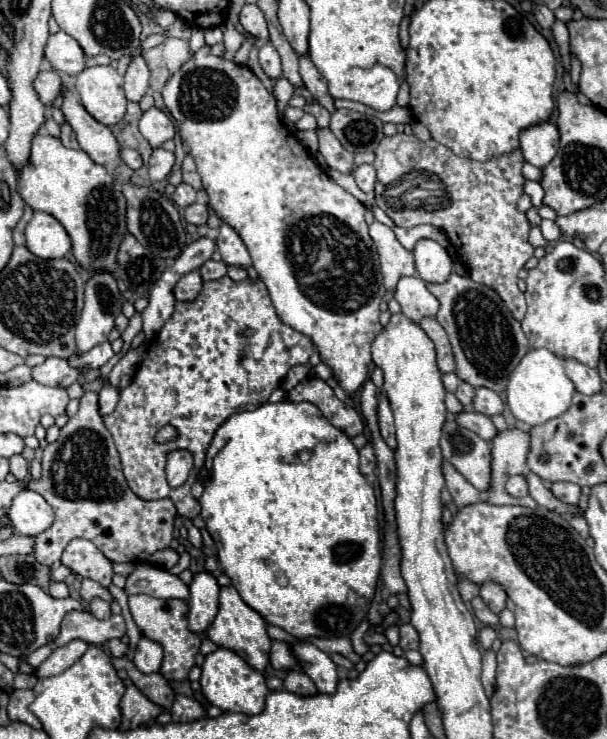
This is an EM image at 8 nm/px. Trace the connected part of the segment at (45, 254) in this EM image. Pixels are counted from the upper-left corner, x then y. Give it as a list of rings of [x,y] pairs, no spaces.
[[[35,212],[31,222],[25,228],[27,248],[45,260],[63,258],[71,250],[69,234],[63,224],[47,212]]]

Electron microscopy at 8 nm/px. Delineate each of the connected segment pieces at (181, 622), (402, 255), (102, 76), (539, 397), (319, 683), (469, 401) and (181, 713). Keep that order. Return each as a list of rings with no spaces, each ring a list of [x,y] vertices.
[[[129,596],[129,610],[139,626],[141,634],[159,642],[163,646],[163,664],[161,664],[161,674],[167,680],[185,680],[189,670],[195,666],[195,656],[199,652],[201,642],[205,640],[203,632],[191,632],[189,622],[187,622],[187,612],[189,606],[185,600],[171,598],[171,600],[159,600],[153,596]]]
[[[377,220],[369,226],[369,236],[373,238],[375,248],[379,252],[383,284],[387,290],[395,290],[399,278],[415,274],[413,254],[399,244],[399,240],[395,238],[395,234],[389,226],[385,226]]]
[[[111,66],[85,68],[77,76],[75,92],[85,110],[105,126],[117,124],[125,114],[127,98],[123,94],[123,76]]]
[[[531,348],[513,370],[507,384],[507,404],[513,416],[529,426],[543,424],[567,412],[573,394],[575,394],[575,386],[565,374],[563,360],[553,352],[549,352],[547,348]]]
[[[293,644],[293,654],[297,656],[299,664],[303,666],[305,674],[311,676],[317,690],[321,694],[333,694],[337,690],[337,666],[333,664],[331,656],[315,648],[313,644]]]
[[[461,382],[459,388],[457,388],[457,392],[455,392],[457,400],[463,404],[465,410],[473,408],[473,394],[475,394],[475,388],[471,384],[467,384],[467,382]]]
[[[177,696],[171,708],[171,716],[173,716],[173,722],[193,722],[193,720],[205,718],[207,712],[195,698]]]

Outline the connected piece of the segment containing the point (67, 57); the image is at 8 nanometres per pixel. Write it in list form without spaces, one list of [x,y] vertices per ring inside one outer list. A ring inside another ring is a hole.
[[[57,32],[49,36],[45,58],[57,72],[65,74],[79,74],[85,68],[85,52],[81,52],[81,46],[77,40],[73,40],[67,32]]]

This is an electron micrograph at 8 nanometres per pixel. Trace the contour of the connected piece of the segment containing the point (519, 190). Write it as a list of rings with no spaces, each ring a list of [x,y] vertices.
[[[395,134],[385,136],[381,144],[375,148],[375,170],[377,170],[377,186],[375,186],[375,200],[381,210],[387,212],[389,218],[397,226],[411,228],[419,224],[433,224],[441,228],[451,244],[457,248],[465,268],[469,270],[471,280],[493,288],[515,320],[523,320],[525,316],[525,296],[517,288],[517,274],[525,266],[525,262],[533,256],[533,246],[527,242],[529,234],[529,222],[523,212],[517,210],[517,200],[523,194],[523,182],[521,166],[525,158],[521,150],[513,150],[509,154],[503,154],[499,158],[477,162],[463,156],[453,154],[449,148],[435,140],[421,142],[415,136],[407,134]]]

